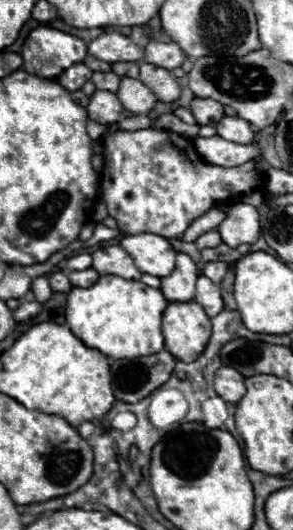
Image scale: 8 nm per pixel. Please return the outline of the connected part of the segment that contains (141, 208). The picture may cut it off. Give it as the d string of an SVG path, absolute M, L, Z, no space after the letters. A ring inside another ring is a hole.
M141 129L141 131L115 131L103 135L103 173L101 173L101 199L107 203L109 215L117 221L117 227L125 235L135 233L157 233L161 237L181 239L185 229L203 213L207 213L215 203L235 203L237 197L251 189L261 189L265 181L265 161L253 159L245 165L233 169L221 169L209 165L195 151L193 141L165 131L165 129Z

